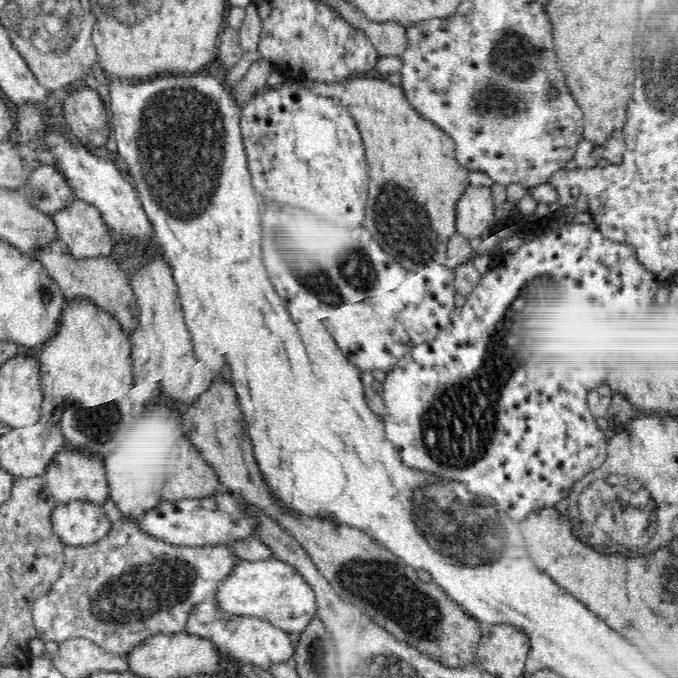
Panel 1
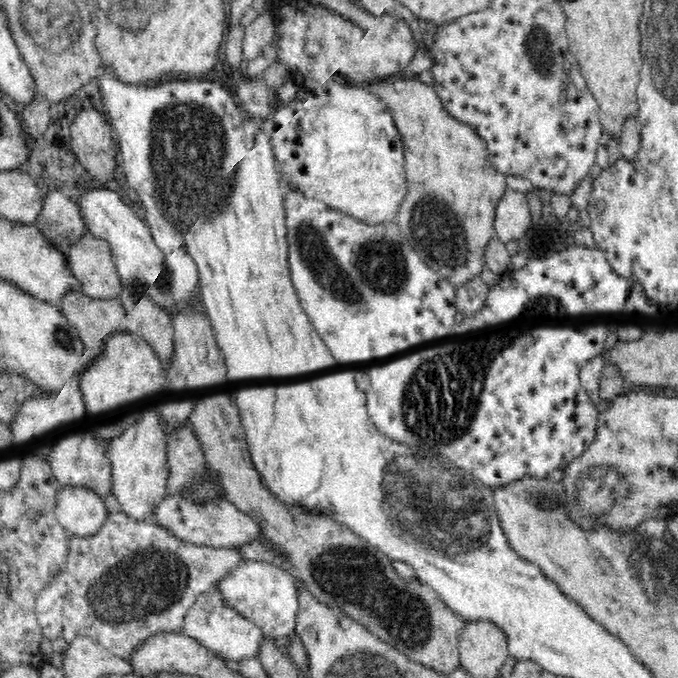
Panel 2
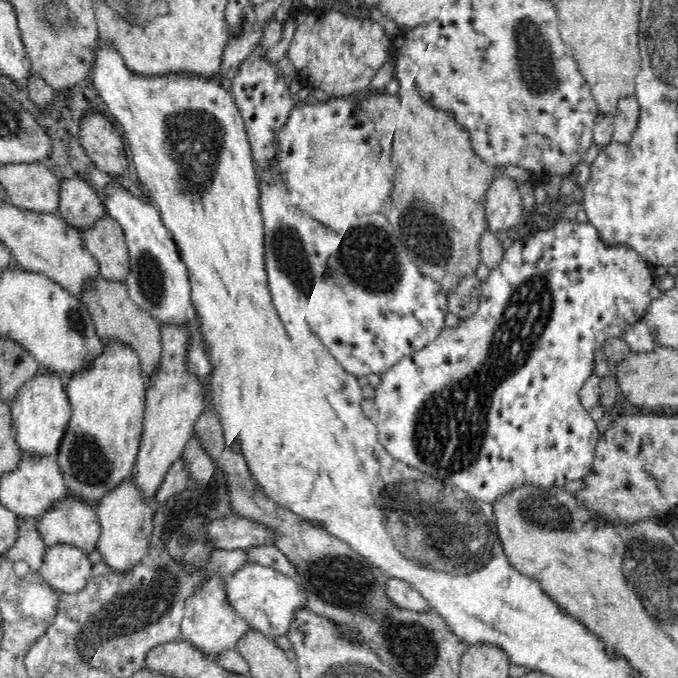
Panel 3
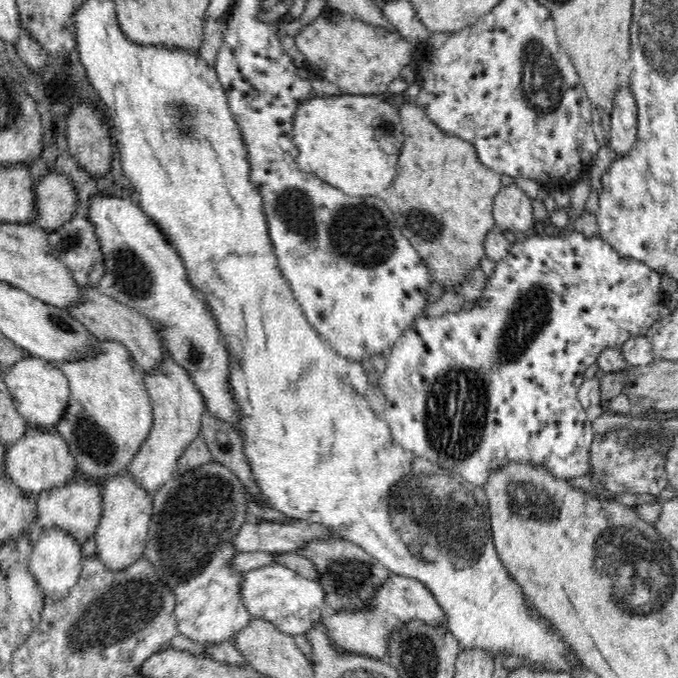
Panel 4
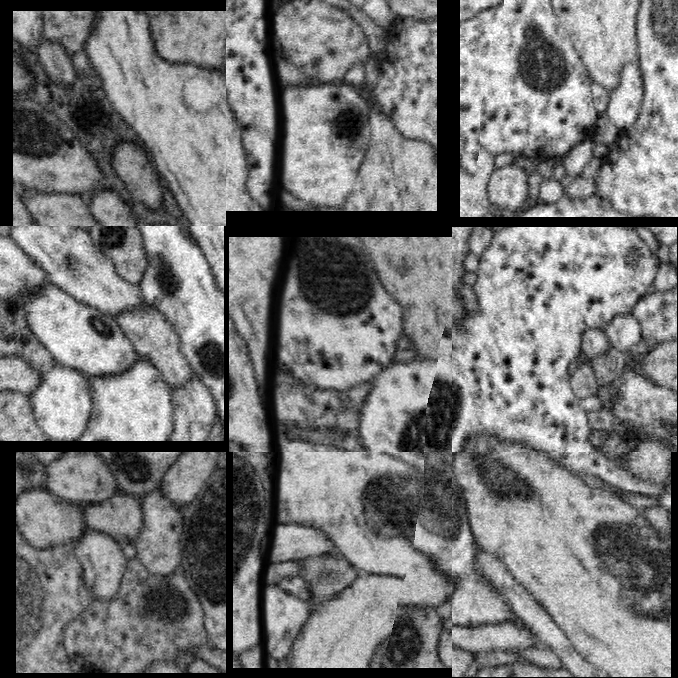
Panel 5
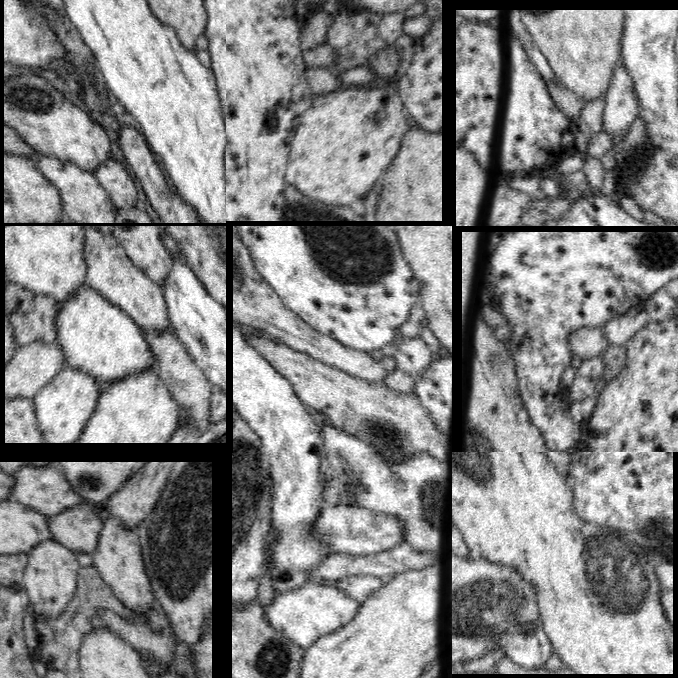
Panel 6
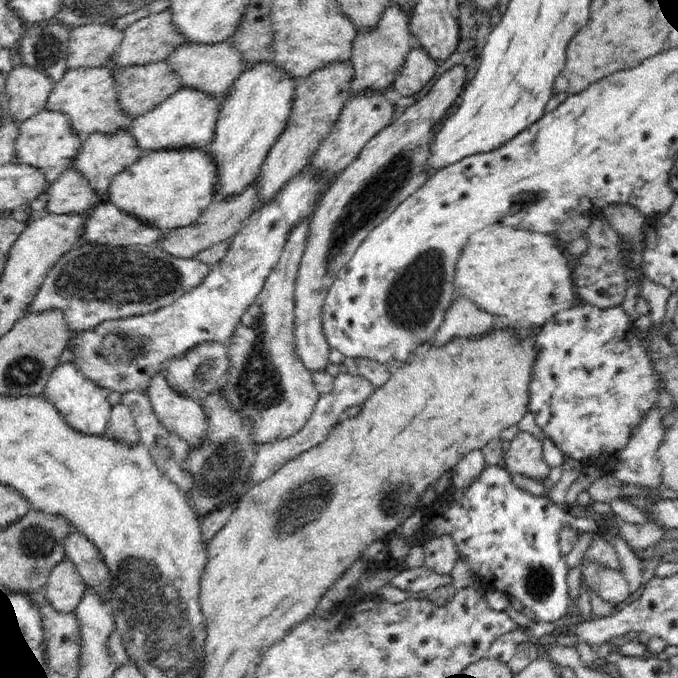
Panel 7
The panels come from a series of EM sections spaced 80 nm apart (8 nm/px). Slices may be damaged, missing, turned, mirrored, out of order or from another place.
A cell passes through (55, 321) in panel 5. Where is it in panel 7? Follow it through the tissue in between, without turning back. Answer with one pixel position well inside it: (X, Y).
(255, 114)

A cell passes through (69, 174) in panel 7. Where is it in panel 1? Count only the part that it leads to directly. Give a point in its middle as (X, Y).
(73, 476)

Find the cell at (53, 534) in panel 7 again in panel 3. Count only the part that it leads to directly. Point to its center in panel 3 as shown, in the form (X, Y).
(345, 587)

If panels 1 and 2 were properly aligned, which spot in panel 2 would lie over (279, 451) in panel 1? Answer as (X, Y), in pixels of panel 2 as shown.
(269, 452)

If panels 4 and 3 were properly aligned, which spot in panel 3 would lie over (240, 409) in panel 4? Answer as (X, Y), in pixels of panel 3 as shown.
(228, 412)

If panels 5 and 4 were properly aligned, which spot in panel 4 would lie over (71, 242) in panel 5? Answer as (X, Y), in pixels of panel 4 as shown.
(31, 251)

